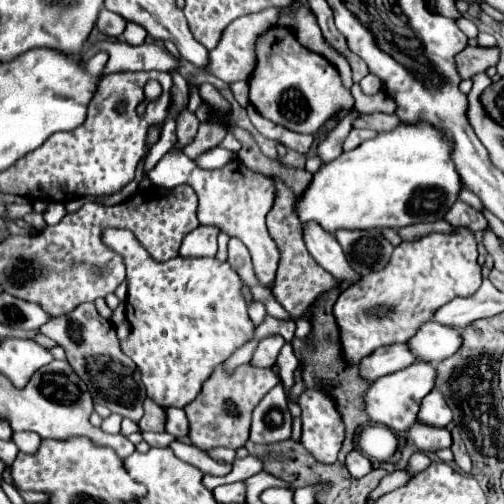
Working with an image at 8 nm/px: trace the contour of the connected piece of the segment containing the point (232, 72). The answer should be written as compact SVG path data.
M268 8L268 10L250 14L250 16L240 16L238 20L230 22L228 28L224 28L218 46L214 50L210 50L210 68L204 68L204 72L212 74L212 76L218 76L220 80L232 80L232 82L246 80L250 76L252 68L254 68L256 38L266 28L276 24L276 20L278 20L278 8Z

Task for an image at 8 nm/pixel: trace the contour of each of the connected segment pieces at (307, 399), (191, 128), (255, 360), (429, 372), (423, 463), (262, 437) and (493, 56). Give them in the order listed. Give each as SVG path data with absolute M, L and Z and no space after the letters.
M306 390L300 396L302 444L324 464L334 464L344 440L344 424L334 400L320 390Z
M184 108L180 114L178 114L178 128L176 128L176 134L178 134L178 144L174 146L176 150L180 150L182 146L190 144L198 132L198 118L194 112L190 112L188 108Z
M268 336L268 338L264 338L258 344L258 348L256 348L250 364L262 366L262 368L270 368L276 362L282 346L284 346L284 338L282 336Z
M414 362L412 366L408 366L400 372L388 374L388 376L372 382L370 388L364 392L364 412L370 416L370 422L386 424L388 428L392 428L404 436L416 422L416 414L418 414L422 398L434 388L434 376L436 376L436 370L432 364Z
M414 452L412 456L410 456L410 462L408 462L408 468L414 472L414 474L418 474L418 472L422 472L422 470L426 470L428 466L430 466L430 458L424 454L424 452Z
M284 384L274 386L264 400L254 408L249 439L255 443L270 444L288 440L292 432L292 416Z
M466 46L458 56L458 72L462 78L472 78L478 72L484 72L490 66L496 66L500 60L500 50L494 48L482 48L482 46Z

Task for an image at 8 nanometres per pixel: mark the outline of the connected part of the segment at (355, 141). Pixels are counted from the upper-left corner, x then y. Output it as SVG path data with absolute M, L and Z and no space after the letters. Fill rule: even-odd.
M354 128L354 130L348 134L346 142L344 142L344 150L352 150L352 148L356 148L358 144L362 144L364 140L370 140L370 138L374 138L374 136L376 136L374 130L360 130L360 128Z

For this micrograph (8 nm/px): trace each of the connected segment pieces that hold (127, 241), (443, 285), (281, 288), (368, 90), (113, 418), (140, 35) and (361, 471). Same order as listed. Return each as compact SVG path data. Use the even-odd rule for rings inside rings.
M124 228L106 230L102 234L102 242L112 250L120 252L126 266L126 284L128 284L126 320L130 324L130 334L126 340L120 342L120 348L138 366L150 400L154 400L164 408L168 406L184 408L188 402L192 402L198 396L202 382L212 374L212 368L224 362L226 358L230 358L236 348L240 348L252 338L254 324L248 318L246 302L240 292L242 280L228 266L228 262L218 262L216 258L176 256L168 262L154 262L152 256L146 250L142 250L142 244L138 244L132 232ZM182 314L194 314L194 316L186 318L186 322L180 322Z
M454 228L450 234L434 232L418 240L406 240L396 246L388 266L364 276L360 284L346 288L336 304L334 316L340 326L340 344L344 358L358 364L378 346L406 342L416 330L430 320L430 312L456 296L470 296L480 288L482 272L478 264L476 238L468 228ZM376 304L390 304L394 312L388 318L368 316L366 310Z
M274 178L274 183L278 184L278 194L276 194L274 208L268 214L268 232L280 250L280 262L278 262L278 272L274 280L274 296L290 312L292 318L298 318L322 294L334 290L338 282L324 268L318 268L318 262L310 256L306 248L304 236L302 236L302 224L294 214L294 192L286 184L282 184L278 178Z
M368 74L362 82L360 88L364 94L378 94L382 90L382 80L378 80L374 74Z
M111 414L102 422L101 428L104 432L109 434L118 434L121 429L121 422L123 417L119 414Z
M128 22L126 24L124 34L122 34L122 40L124 40L124 42L128 42L128 44L132 44L132 46L144 43L146 37L146 30L134 22Z
M352 450L348 456L346 456L346 466L350 470L350 474L354 478L360 478L360 476L366 476L370 470L372 470L372 464L366 456L362 456L358 450Z

